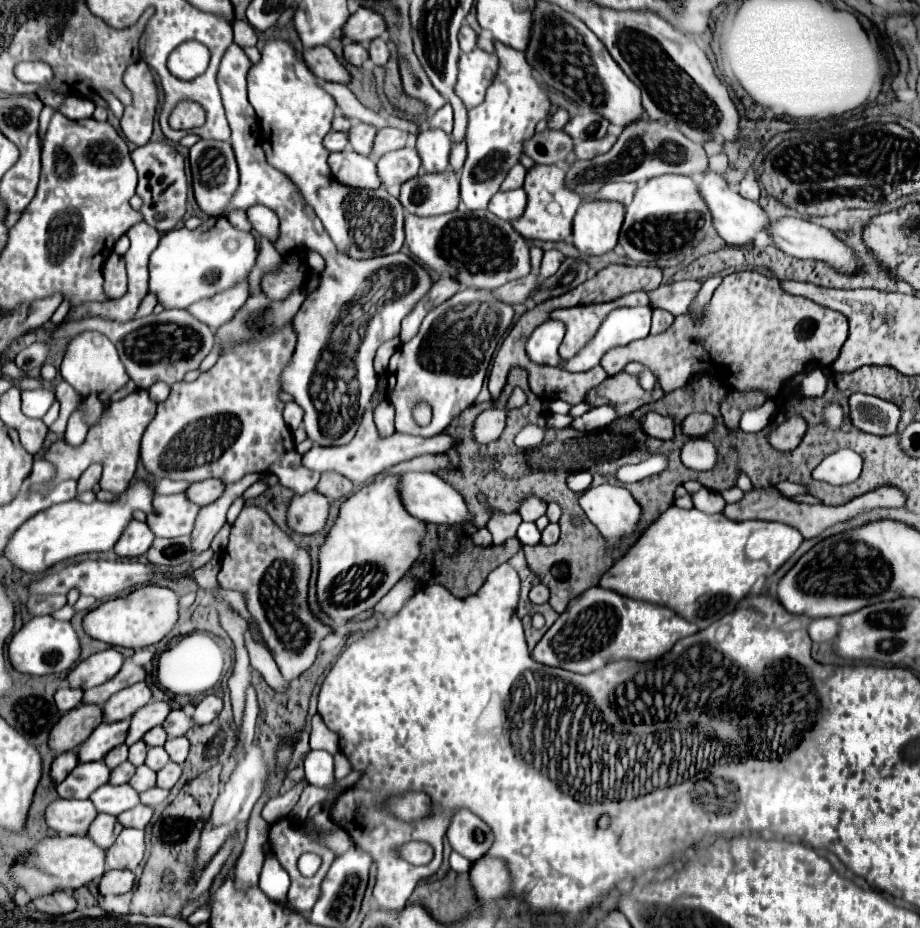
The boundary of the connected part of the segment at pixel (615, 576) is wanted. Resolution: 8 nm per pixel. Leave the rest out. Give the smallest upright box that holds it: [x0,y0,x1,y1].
[598,504,804,628]

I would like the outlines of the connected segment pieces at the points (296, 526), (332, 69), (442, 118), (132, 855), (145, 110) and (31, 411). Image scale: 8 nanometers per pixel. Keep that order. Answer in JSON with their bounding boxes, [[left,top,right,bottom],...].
[[286,492,330,534],[304,46,350,84],[428,104,454,134],[106,828,144,870],[120,62,158,146],[22,390,55,418]]

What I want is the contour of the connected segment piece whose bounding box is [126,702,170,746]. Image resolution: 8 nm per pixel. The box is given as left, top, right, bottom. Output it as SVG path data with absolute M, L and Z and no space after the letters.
M150 702L144 708L136 710L134 716L130 718L130 728L128 728L128 740L126 744L134 744L138 742L150 728L158 726L164 722L164 718L168 716L170 706L166 702Z

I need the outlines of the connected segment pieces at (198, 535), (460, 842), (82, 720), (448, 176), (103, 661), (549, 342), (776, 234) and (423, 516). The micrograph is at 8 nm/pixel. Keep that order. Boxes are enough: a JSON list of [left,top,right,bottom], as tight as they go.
[[192,474,260,552],[446,810,494,862],[48,704,102,754],[402,170,460,216],[66,648,124,690],[526,319,566,366],[768,218,862,276],[398,472,468,524]]

